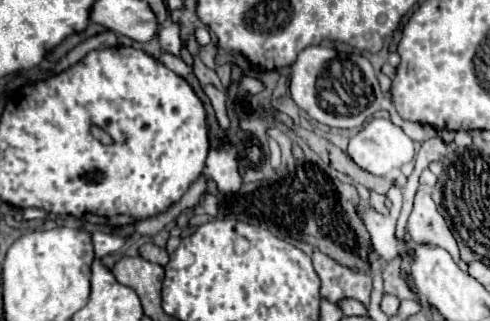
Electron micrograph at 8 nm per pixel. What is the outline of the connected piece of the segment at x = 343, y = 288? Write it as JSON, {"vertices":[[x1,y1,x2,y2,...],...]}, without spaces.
{"vertices":[[314,251,312,255,314,271,320,277,320,295,332,303,354,297,362,301,364,305,370,303,370,289,372,289,372,277,368,273,352,271,342,265,338,265,328,255,322,255,320,251]]}

